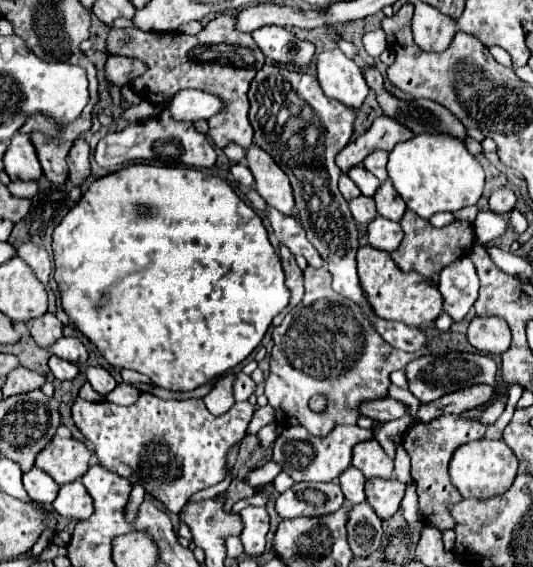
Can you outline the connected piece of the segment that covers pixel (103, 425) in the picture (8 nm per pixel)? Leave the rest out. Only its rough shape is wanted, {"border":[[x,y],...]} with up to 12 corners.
{"border":[[77,398],[99,464],[169,512],[227,476],[257,404]]}

